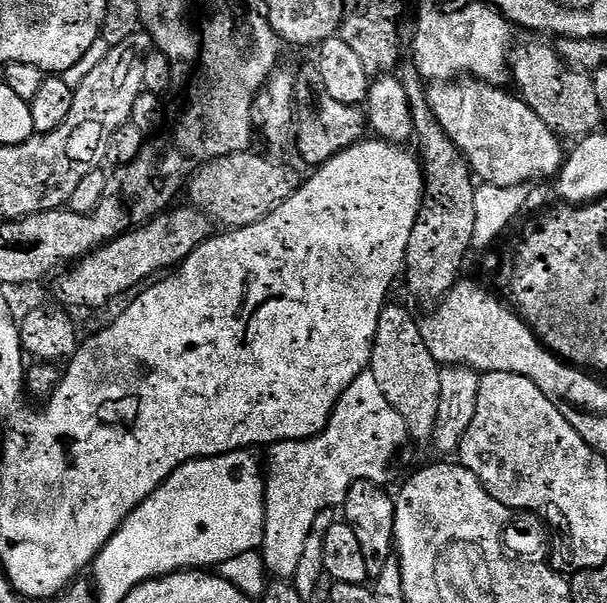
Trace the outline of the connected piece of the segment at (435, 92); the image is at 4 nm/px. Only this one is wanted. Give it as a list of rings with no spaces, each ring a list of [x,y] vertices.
[[[476,78],[462,79],[462,84],[437,84],[428,89],[428,104],[442,124],[446,134],[453,140],[473,172],[482,181],[497,187],[523,187],[532,185],[532,180],[541,180],[544,176],[556,177],[564,168],[567,152],[563,150],[562,137],[550,130],[547,122],[527,106],[520,95],[504,92],[504,87],[487,84]]]

